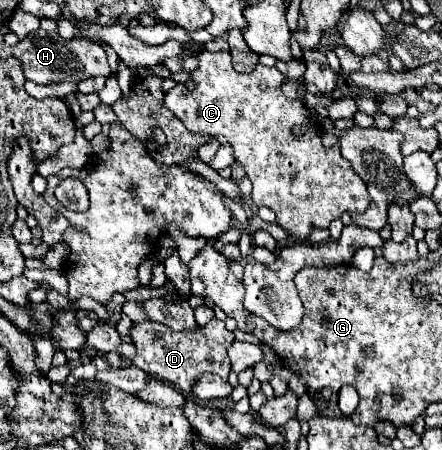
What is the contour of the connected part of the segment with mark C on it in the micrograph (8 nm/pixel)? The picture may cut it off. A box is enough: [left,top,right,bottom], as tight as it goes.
[165,50,369,240]

